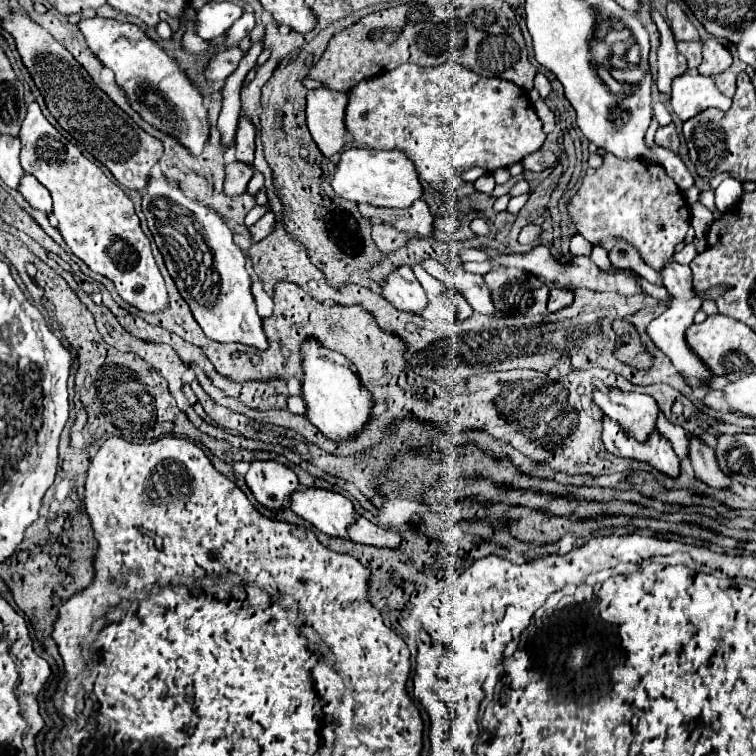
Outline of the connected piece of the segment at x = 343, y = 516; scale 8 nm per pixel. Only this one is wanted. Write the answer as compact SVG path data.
M324 487L298 489L290 499L290 509L332 537L348 537L346 529L356 519L350 499Z

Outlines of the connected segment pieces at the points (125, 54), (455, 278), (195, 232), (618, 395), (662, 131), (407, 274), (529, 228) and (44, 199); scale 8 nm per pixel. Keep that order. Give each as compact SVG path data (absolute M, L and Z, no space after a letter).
M90 17L78 23L92 53L116 75L116 83L128 93L130 105L144 121L152 123L160 131L174 135L194 155L202 153L202 147L210 133L208 113L202 103L202 93L190 83L186 73L176 61L162 51L146 33L132 23L120 23L106 17Z
M424 261L422 265L434 279L438 279L440 283L444 283L446 287L450 289L458 289L464 299L472 305L474 311L482 313L482 315L494 315L496 309L492 305L492 299L490 299L490 291L488 287L484 285L482 277L480 275L474 275L474 273L468 273L464 271L462 267L458 267L458 273L450 273L444 265L440 265L438 261Z
M150 175L146 191L142 195L142 211L148 221L148 229L154 235L158 251L164 255L166 267L170 277L174 279L182 299L190 305L192 315L196 317L198 325L206 333L206 337L222 343L246 343L258 349L266 349L266 337L262 333L262 319L256 313L256 303L250 293L250 275L246 271L246 257L240 247L232 241L232 231L228 225L208 207L194 203L190 197L184 195L182 189L172 187L170 179L164 175Z
M602 387L594 389L594 401L608 417L612 417L638 441L644 441L646 435L656 429L658 405L650 395L628 393L616 387Z
M674 123L658 127L658 131L656 131L656 143L662 145L662 147L668 147L672 151L678 151L678 133L676 133Z
M400 265L390 275L386 275L380 289L382 295L402 311L422 313L426 309L426 291L422 289L408 265Z
M530 223L530 225L526 225L526 227L520 229L520 233L518 233L518 243L522 243L522 245L524 245L524 243L534 243L540 235L542 235L542 227Z
M24 173L24 181L20 181L18 191L34 209L40 209L44 213L48 213L52 209L52 197L50 197L48 189L44 185L40 185L40 181L36 181L36 177L32 177L30 173Z

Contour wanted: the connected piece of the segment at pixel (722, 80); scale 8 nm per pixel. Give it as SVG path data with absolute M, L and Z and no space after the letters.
M724 71L714 77L714 83L726 97L732 97L734 89L736 89L736 75L732 71Z

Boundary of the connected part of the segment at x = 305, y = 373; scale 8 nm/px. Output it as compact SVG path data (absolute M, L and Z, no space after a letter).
M314 337L302 341L300 359L302 359L302 397L306 401L308 421L332 439L348 439L354 431L358 431L364 425L372 407L372 397L362 387L352 361L320 345L320 341L314 341Z

